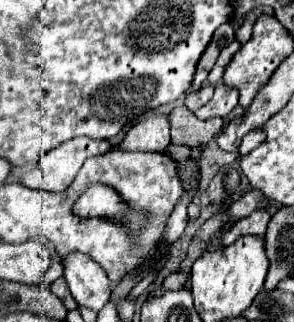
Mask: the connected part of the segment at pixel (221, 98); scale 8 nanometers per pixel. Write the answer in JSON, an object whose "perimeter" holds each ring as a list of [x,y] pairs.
{"perimeter":[[[218,84],[212,100],[208,104],[204,104],[202,108],[196,108],[194,114],[200,120],[208,120],[208,118],[214,118],[214,116],[226,118],[236,106],[238,106],[238,90],[224,86],[224,84]]]}

